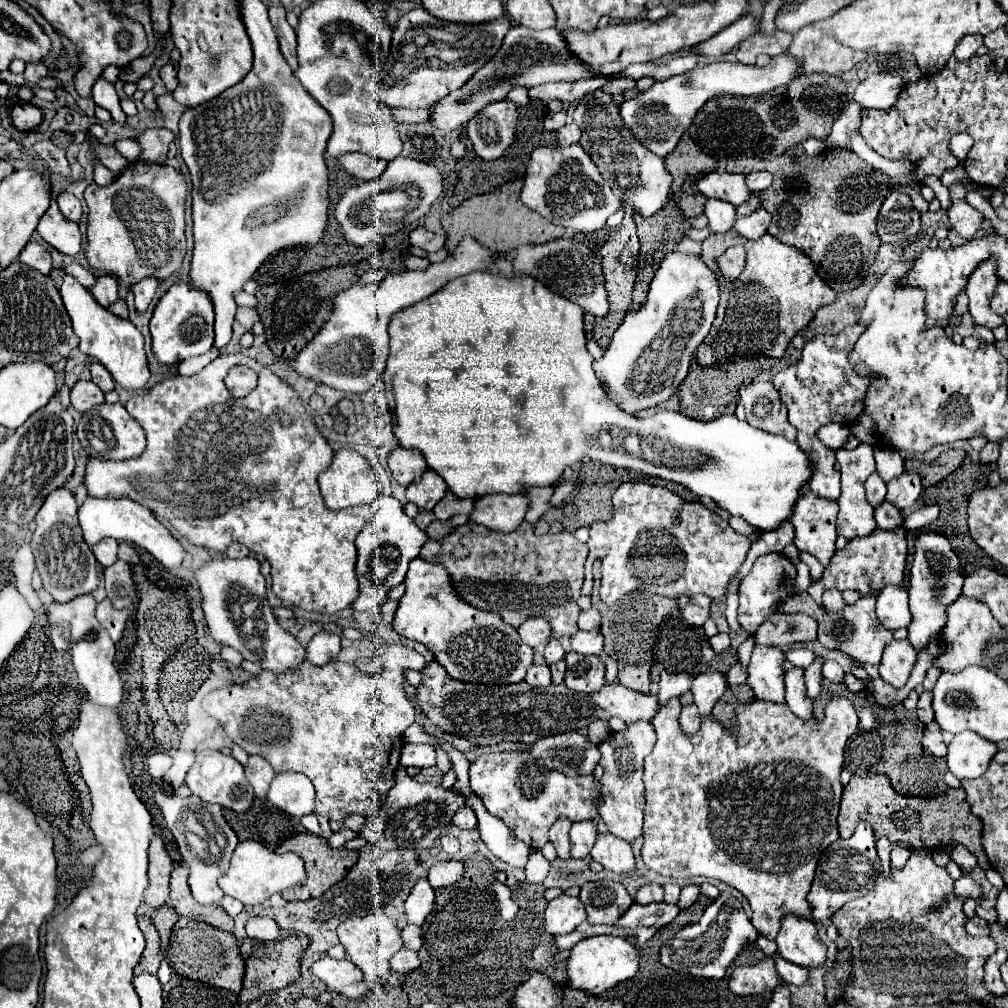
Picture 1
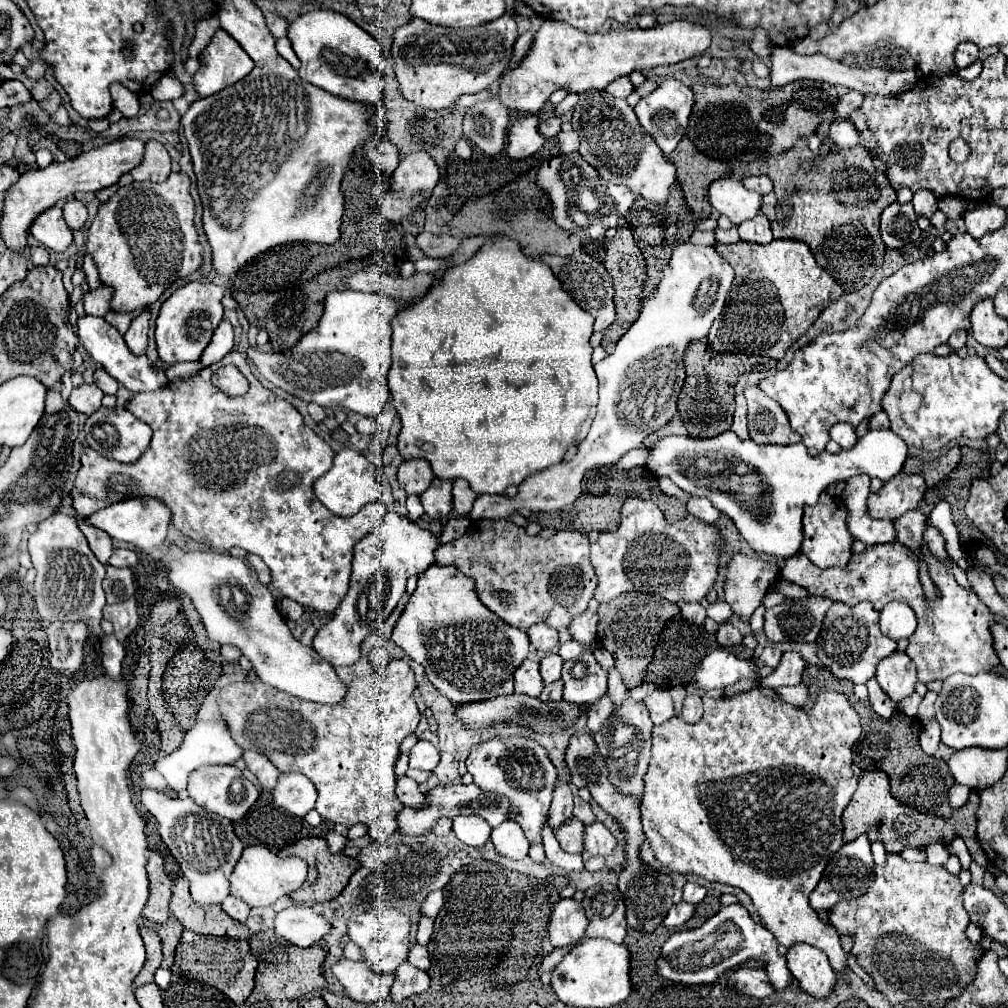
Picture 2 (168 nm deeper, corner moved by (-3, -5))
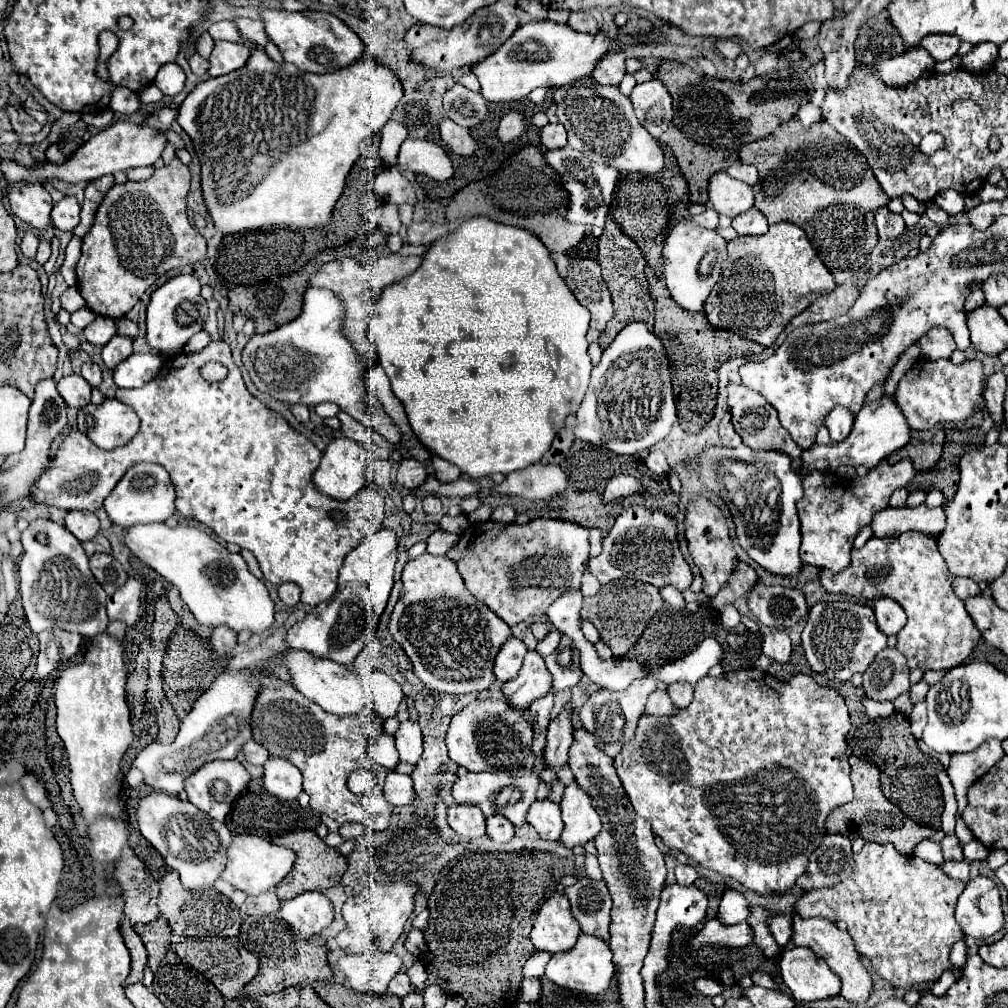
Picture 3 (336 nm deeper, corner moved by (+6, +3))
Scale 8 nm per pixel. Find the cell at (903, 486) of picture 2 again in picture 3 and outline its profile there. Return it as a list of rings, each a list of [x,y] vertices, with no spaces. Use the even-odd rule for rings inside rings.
[[[904,459],[896,465],[882,461],[864,479],[846,481],[832,473],[812,473],[804,481],[804,497],[798,501],[802,547],[800,559],[808,565],[830,569],[832,573],[842,571],[850,563],[852,541],[862,527],[868,525],[872,513],[886,509],[890,495],[896,489],[906,487],[916,475],[912,461]]]

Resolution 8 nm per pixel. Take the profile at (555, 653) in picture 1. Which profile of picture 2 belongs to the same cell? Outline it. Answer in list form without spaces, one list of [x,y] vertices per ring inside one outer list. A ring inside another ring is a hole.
[[[549,653],[541,659],[541,677],[543,683],[549,685],[553,681],[561,679],[561,667],[563,667],[563,659],[557,653]]]

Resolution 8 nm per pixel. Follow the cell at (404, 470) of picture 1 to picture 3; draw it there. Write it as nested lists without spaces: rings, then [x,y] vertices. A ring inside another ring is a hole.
[[[408,457],[408,459],[400,461],[398,473],[396,473],[396,481],[406,489],[416,489],[418,485],[424,483],[426,475],[428,473],[426,473],[426,467],[422,465],[422,461]]]

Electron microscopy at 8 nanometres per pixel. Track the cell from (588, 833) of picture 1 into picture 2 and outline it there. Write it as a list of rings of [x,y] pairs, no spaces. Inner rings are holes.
[[[571,817],[569,821],[565,821],[565,825],[561,825],[561,829],[555,829],[553,835],[557,837],[563,851],[583,853],[583,829],[585,825],[579,819]]]

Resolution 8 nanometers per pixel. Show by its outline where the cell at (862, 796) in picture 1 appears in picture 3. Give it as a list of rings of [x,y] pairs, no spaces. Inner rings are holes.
[[[852,755],[850,767],[852,767],[850,779],[854,783],[854,801],[850,801],[842,807],[836,807],[828,815],[828,821],[826,821],[828,833],[840,833],[850,839],[856,839],[860,835],[864,841],[872,841],[872,843],[892,843],[896,847],[896,851],[904,853],[904,855],[912,853],[916,843],[920,843],[922,839],[926,839],[934,833],[932,827],[918,825],[900,807],[896,807],[894,803],[890,803],[884,797],[884,793],[880,789],[880,769],[874,763],[868,763],[868,761]]]

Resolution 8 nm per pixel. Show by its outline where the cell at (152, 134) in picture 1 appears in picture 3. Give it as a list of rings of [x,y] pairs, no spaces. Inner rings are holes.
[[[150,165],[150,167],[136,167],[136,169],[128,169],[126,171],[128,179],[132,179],[132,181],[148,179],[148,177],[152,177],[152,173],[154,173],[154,165]]]

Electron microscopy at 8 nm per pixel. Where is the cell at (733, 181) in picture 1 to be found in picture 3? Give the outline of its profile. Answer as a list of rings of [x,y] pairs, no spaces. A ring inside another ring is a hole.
[[[726,171],[714,173],[710,177],[708,195],[712,207],[728,217],[736,217],[738,213],[744,213],[754,205],[752,187],[738,179],[732,179]]]

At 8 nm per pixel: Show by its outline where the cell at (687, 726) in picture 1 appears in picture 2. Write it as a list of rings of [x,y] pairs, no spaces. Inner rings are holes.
[[[687,695],[685,697],[685,703],[683,703],[683,711],[681,711],[681,717],[687,721],[687,723],[697,723],[703,715],[703,703],[701,703],[701,697],[699,695]]]

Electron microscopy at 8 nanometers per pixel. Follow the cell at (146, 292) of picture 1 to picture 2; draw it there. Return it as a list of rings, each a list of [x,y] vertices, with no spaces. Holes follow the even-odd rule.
[[[149,311],[137,315],[125,333],[125,343],[133,355],[143,355],[147,351],[147,331],[149,331]]]

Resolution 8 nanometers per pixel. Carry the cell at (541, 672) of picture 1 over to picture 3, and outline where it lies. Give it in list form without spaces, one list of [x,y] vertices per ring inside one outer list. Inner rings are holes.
[[[516,637],[508,639],[502,645],[502,649],[500,649],[500,653],[496,655],[496,661],[494,661],[496,679],[506,683],[512,677],[516,677],[518,671],[520,671],[520,665],[522,665],[522,659],[524,659],[526,651],[528,649],[526,649],[526,645],[520,639],[516,639]]]

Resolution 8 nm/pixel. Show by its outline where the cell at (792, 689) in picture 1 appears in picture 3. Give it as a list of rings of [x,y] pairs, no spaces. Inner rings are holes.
[[[772,631],[762,639],[762,653],[772,661],[784,665],[790,659],[790,637],[784,631]]]

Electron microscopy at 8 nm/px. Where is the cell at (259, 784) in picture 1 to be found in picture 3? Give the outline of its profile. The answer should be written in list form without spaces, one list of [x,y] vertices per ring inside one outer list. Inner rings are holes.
[[[248,741],[248,743],[242,747],[242,751],[244,751],[244,759],[250,761],[252,765],[264,765],[264,763],[270,759],[268,751],[266,751],[260,743],[256,743],[256,741]]]

